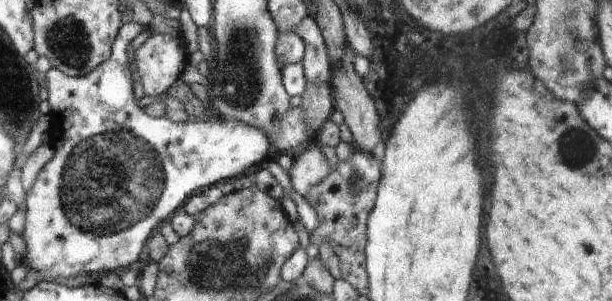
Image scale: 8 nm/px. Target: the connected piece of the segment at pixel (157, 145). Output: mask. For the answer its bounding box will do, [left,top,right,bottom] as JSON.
[23,21,269,281]

